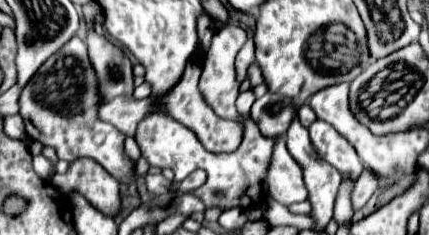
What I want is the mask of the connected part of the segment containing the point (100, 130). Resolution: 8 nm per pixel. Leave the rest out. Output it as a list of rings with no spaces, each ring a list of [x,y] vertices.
[[[73,37],[57,53],[53,53],[23,87],[19,111],[25,121],[27,137],[53,147],[59,159],[71,163],[75,159],[89,157],[95,159],[117,181],[131,183],[135,179],[135,163],[125,153],[127,135],[115,129],[111,123],[99,119],[101,103],[103,97],[99,93],[97,73],[89,61],[87,43]]]

